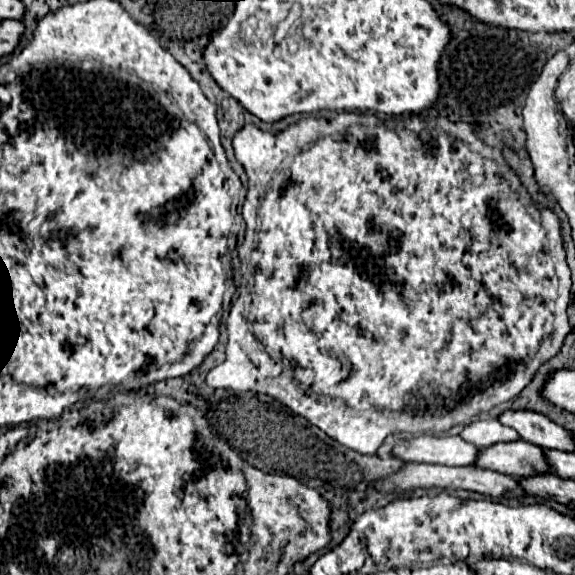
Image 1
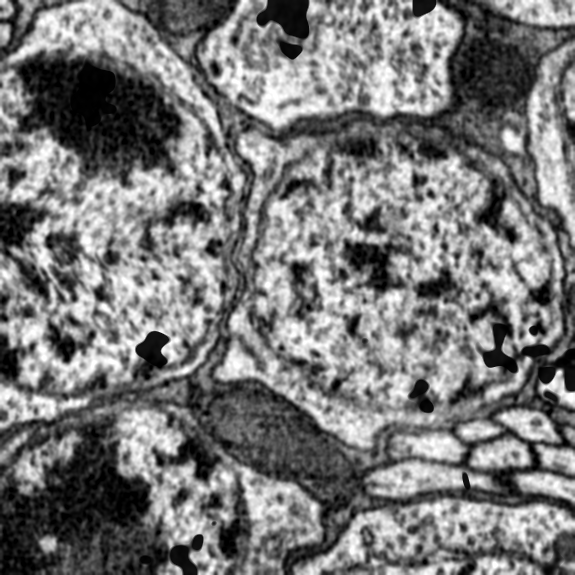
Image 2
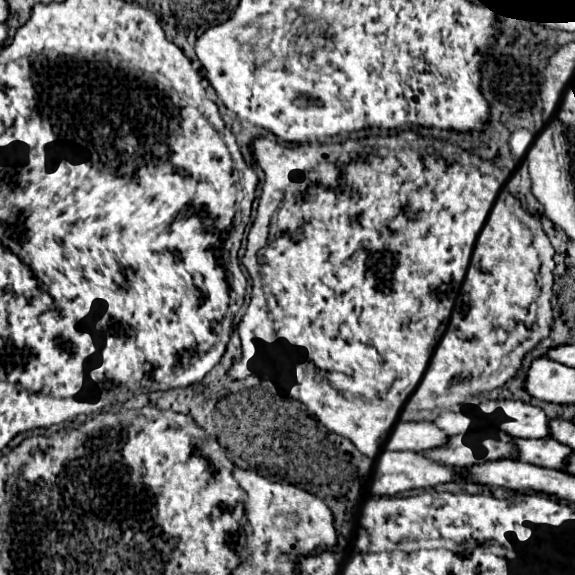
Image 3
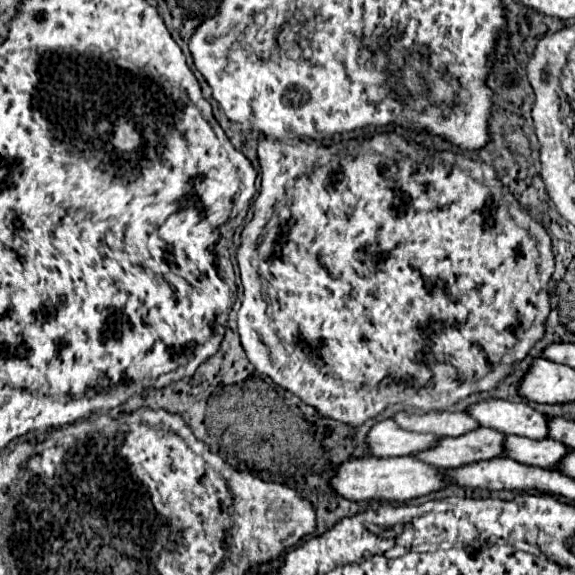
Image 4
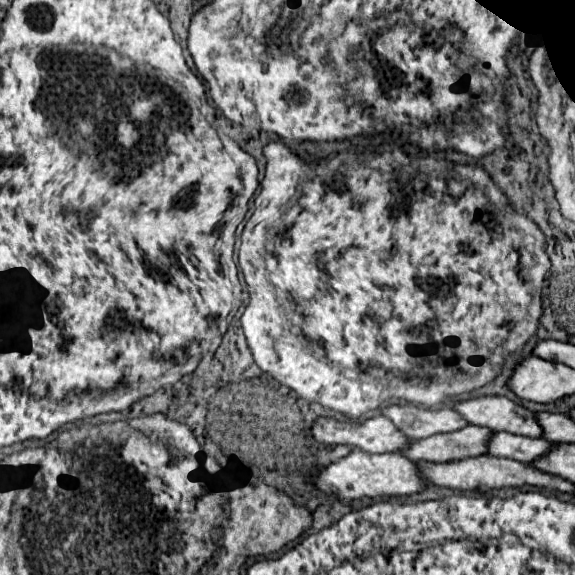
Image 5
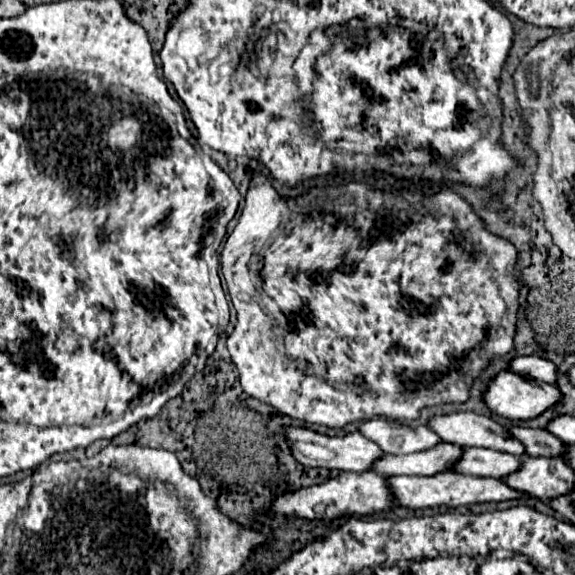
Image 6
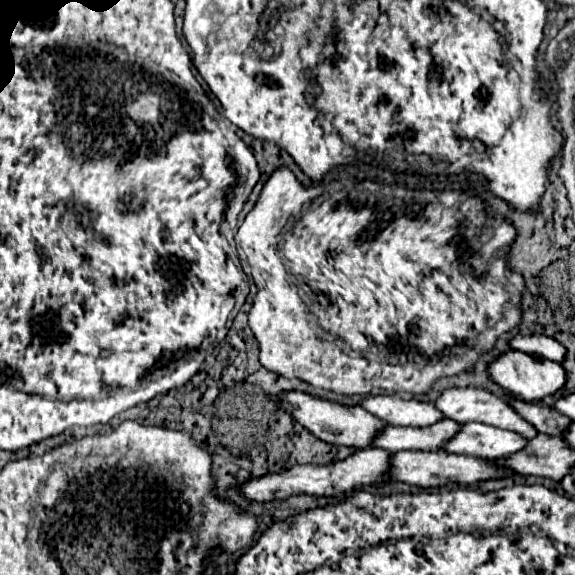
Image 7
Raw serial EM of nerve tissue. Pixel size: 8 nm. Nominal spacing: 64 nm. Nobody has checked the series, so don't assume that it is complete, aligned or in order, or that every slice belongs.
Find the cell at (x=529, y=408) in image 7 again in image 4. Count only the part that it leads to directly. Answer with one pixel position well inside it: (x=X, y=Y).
(x=567, y=432)

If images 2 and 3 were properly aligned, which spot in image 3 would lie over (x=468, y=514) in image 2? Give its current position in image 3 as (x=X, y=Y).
(x=459, y=509)

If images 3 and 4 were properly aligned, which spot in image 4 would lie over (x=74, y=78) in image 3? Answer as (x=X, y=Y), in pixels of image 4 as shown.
(x=73, y=77)

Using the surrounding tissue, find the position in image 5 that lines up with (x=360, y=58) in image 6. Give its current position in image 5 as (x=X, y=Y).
(x=383, y=37)

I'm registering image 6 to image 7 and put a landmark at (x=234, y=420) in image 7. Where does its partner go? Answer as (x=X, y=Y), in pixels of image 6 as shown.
(x=219, y=444)

